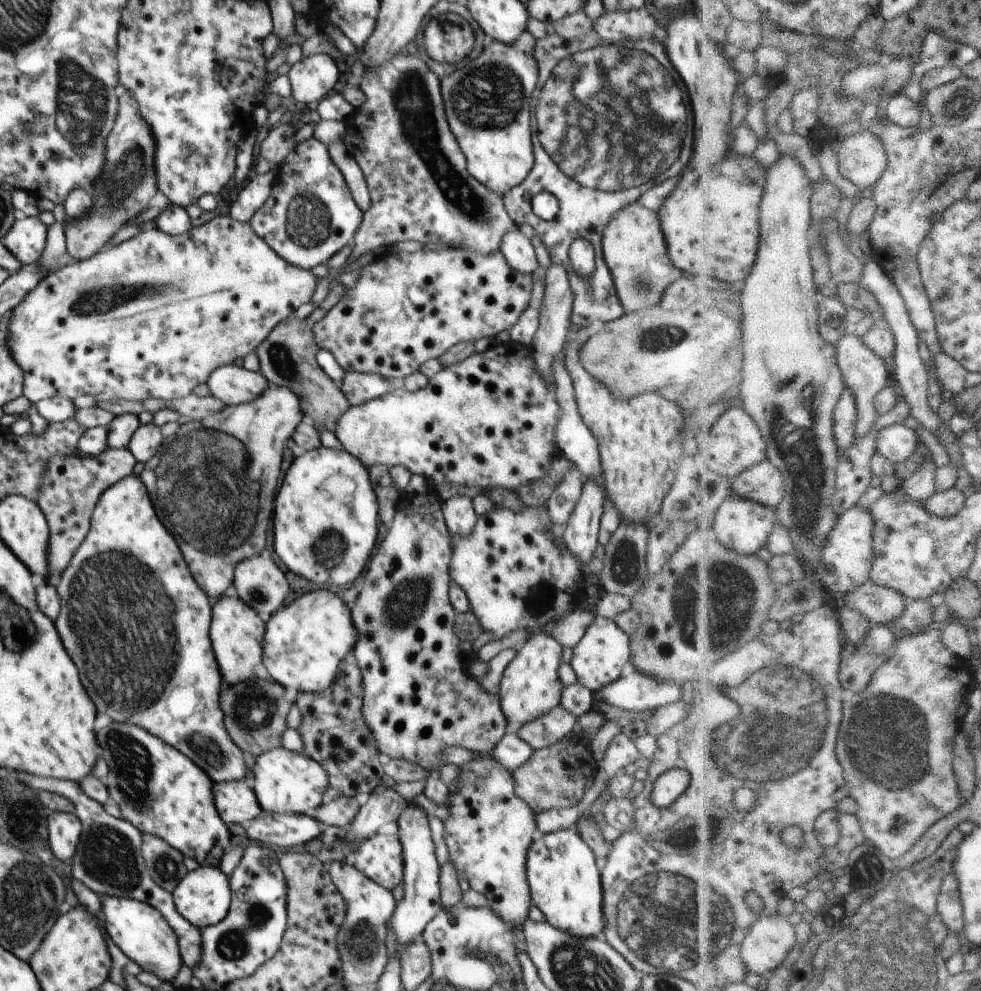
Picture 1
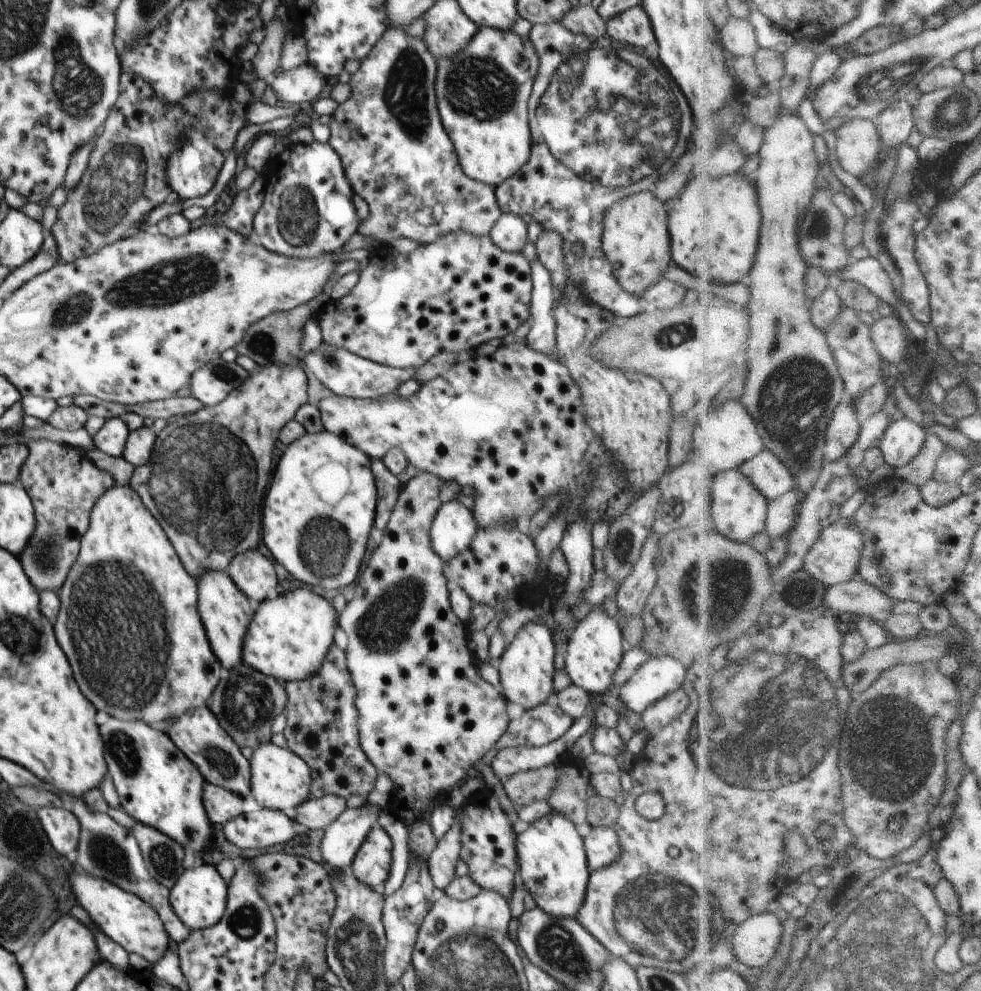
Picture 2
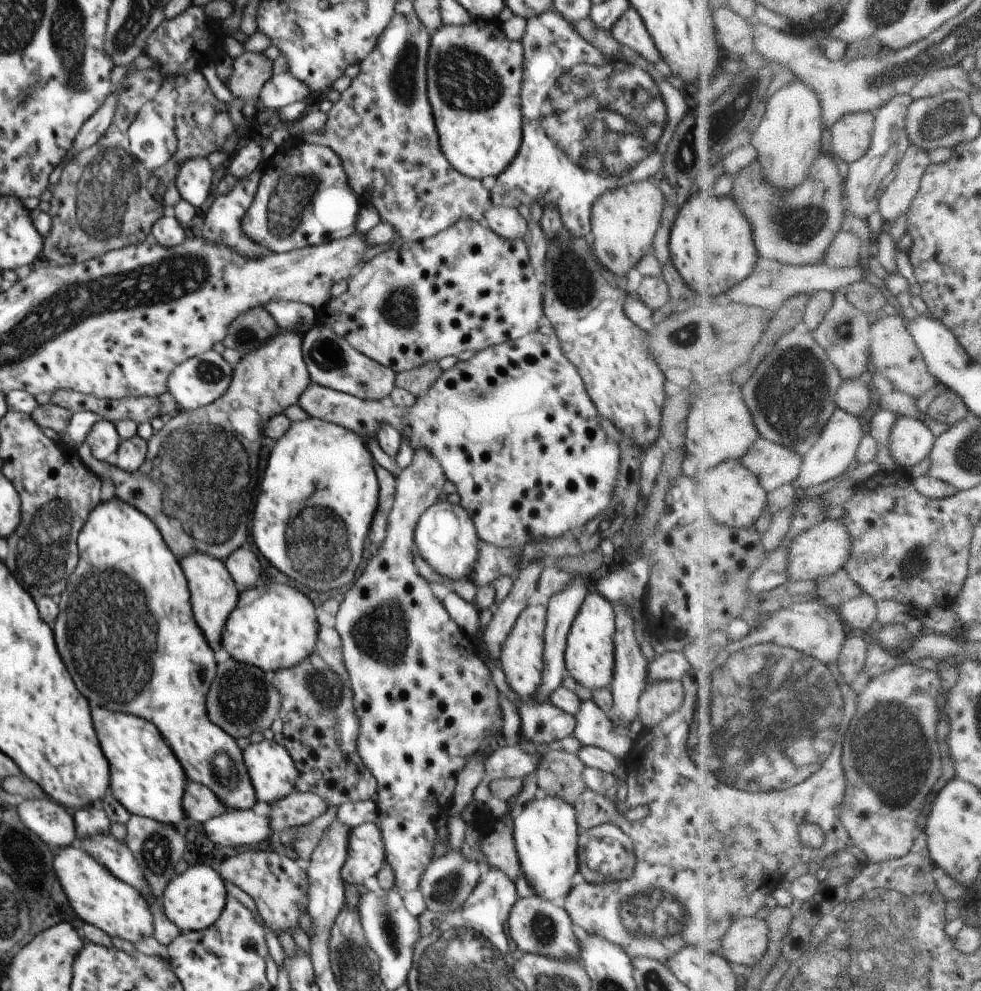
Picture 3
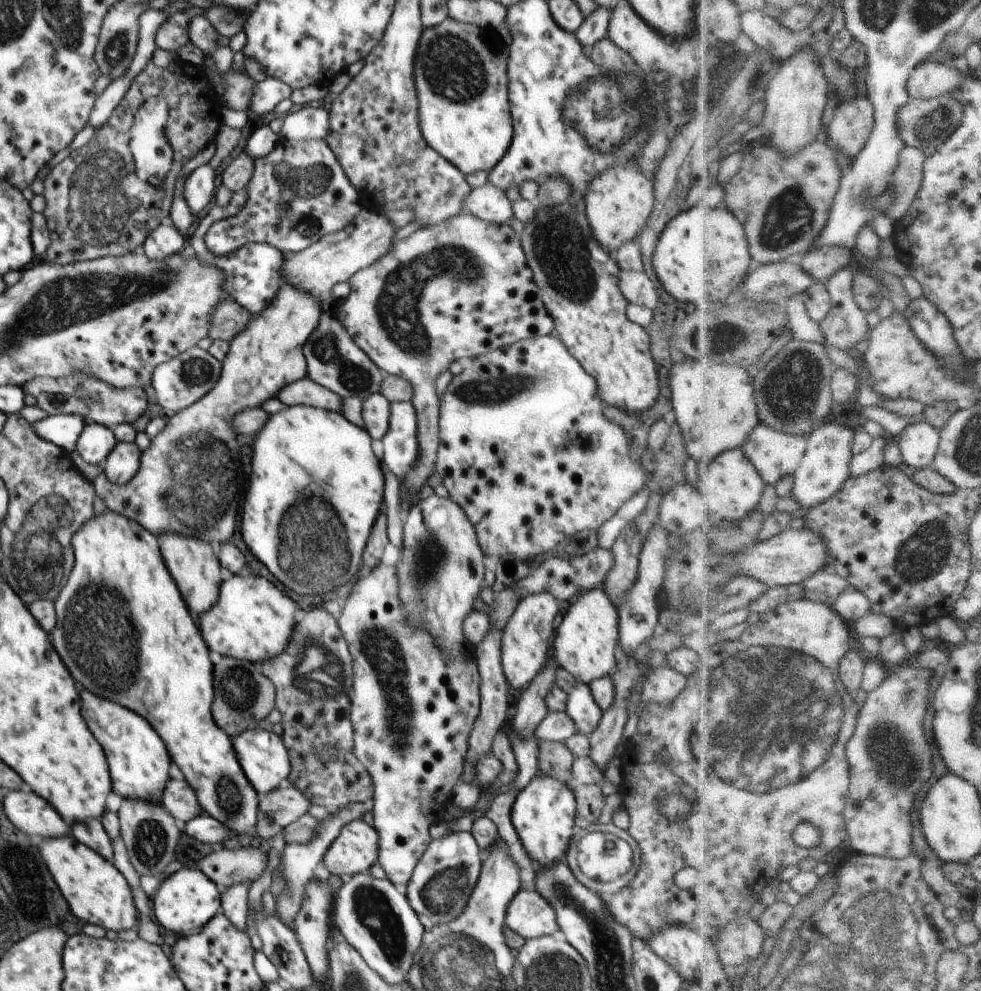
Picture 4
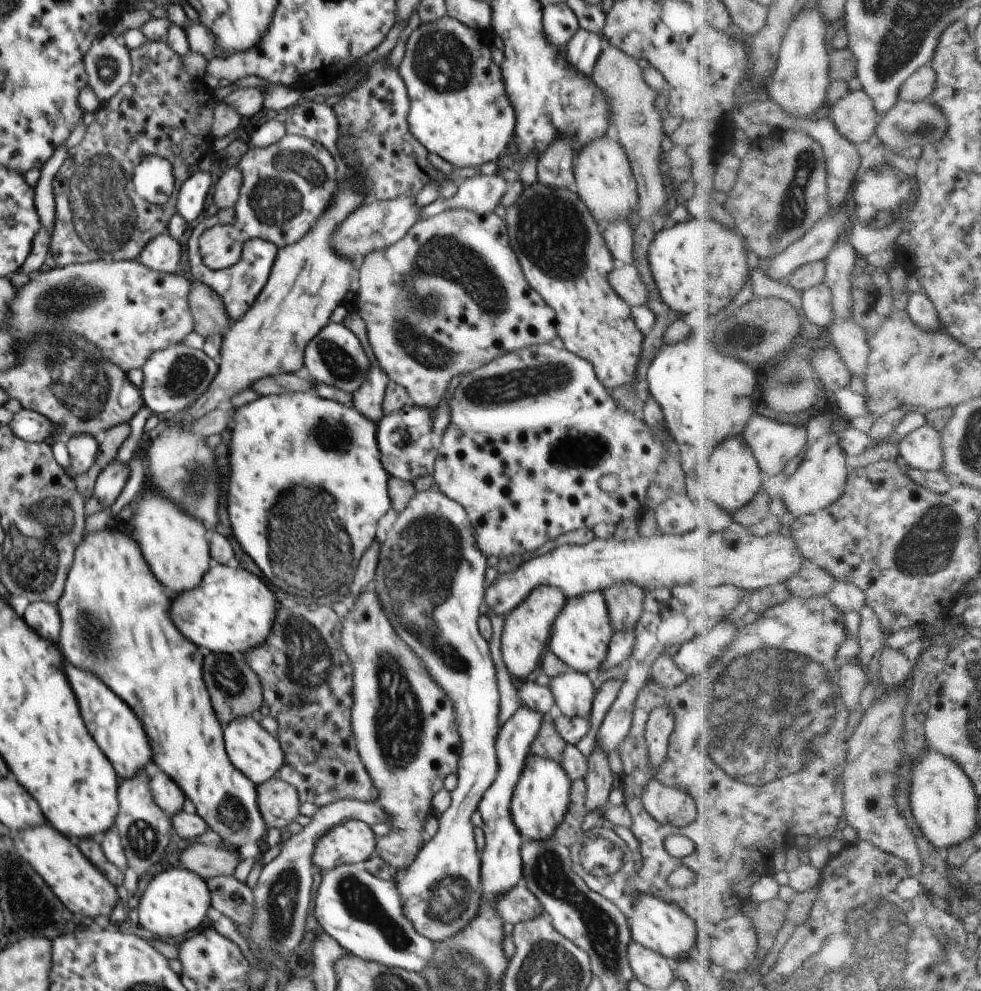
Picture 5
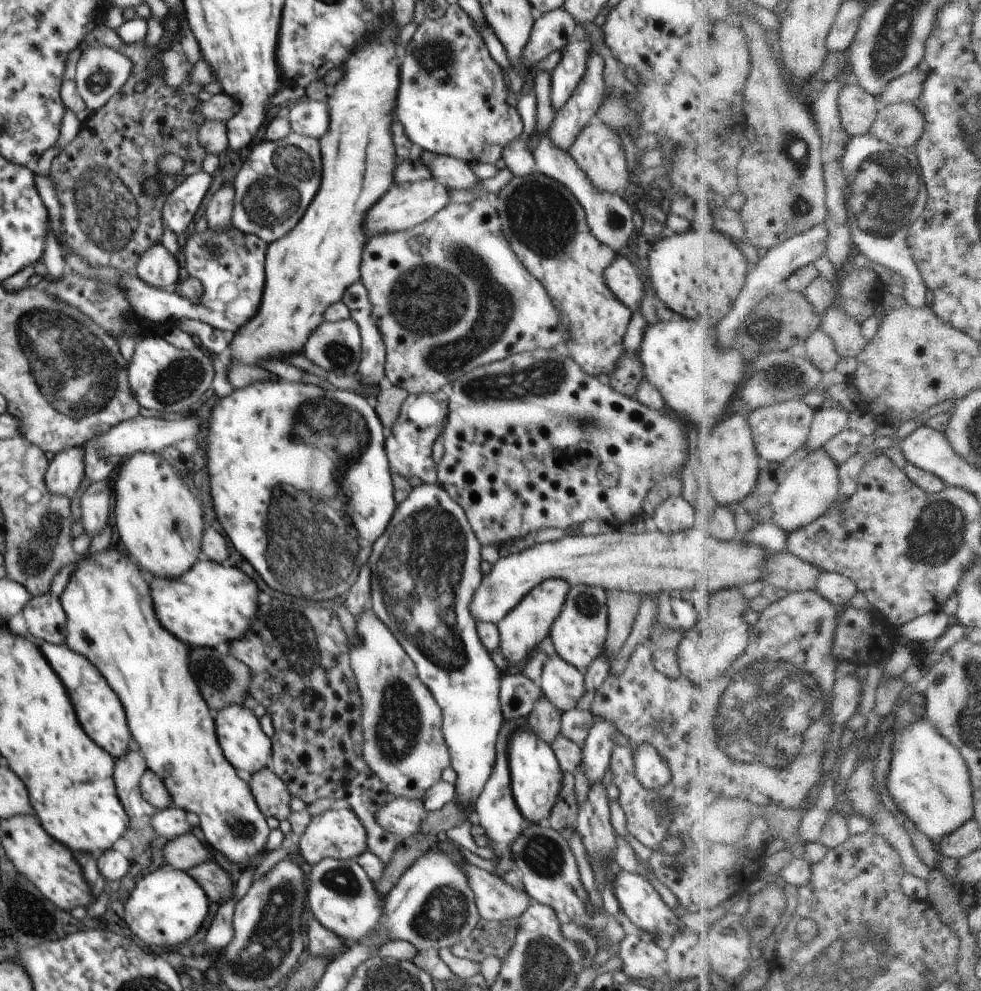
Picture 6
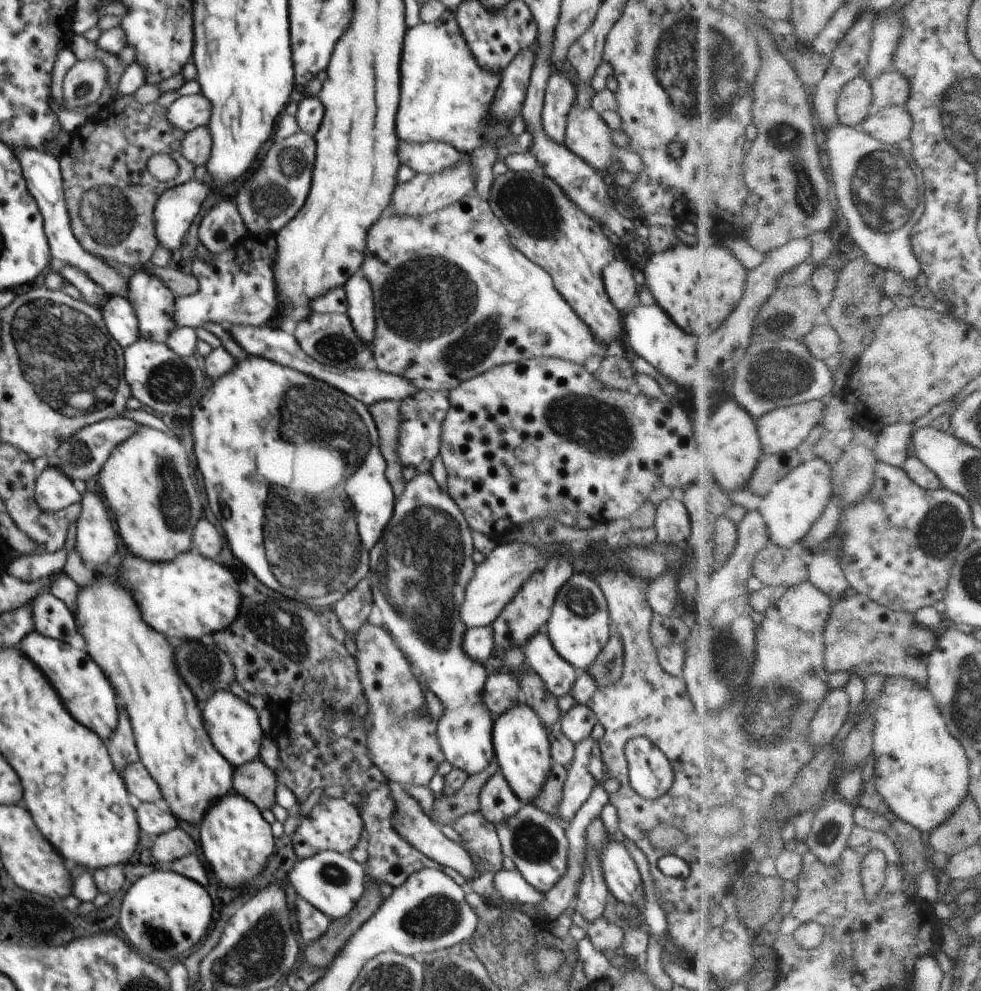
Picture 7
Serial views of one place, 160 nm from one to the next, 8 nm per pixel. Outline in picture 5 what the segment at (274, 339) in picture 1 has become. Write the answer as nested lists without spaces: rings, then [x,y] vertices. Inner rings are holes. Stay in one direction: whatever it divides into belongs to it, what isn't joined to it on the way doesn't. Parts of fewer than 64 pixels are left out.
[[[193,280],[189,305],[194,319],[195,331],[205,339],[224,334],[232,325],[222,298],[209,286]]]

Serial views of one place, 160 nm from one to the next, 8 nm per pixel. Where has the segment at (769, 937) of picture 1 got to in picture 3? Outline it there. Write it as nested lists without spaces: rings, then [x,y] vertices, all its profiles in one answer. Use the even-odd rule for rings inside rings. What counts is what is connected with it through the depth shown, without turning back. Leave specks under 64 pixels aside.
[[[741,918],[724,937],[720,952],[740,969],[757,966],[769,951],[770,933],[767,919]]]

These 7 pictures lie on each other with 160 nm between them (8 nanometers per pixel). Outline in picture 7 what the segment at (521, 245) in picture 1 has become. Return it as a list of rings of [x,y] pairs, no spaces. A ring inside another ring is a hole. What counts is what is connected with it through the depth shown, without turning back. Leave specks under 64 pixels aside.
[[[400,140],[398,156],[400,164],[411,166],[417,173],[434,174],[452,169],[461,162],[463,155],[440,141],[409,143]]]

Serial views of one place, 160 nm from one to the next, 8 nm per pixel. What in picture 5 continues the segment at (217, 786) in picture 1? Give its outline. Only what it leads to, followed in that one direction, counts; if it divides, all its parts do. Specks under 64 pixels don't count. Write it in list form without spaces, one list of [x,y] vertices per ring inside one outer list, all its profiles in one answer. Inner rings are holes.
[[[159,771],[150,778],[149,787],[154,802],[168,815],[173,817],[182,811],[187,796],[165,772]]]

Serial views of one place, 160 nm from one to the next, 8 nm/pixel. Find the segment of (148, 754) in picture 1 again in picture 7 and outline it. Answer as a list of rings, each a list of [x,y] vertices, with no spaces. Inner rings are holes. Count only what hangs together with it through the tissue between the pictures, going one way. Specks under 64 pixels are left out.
[[[34,631],[20,641],[18,649],[46,674],[47,680],[62,698],[66,710],[78,722],[94,730],[104,741],[114,734],[119,723],[120,706],[116,704],[110,682],[86,651],[72,648],[67,642],[48,638]]]

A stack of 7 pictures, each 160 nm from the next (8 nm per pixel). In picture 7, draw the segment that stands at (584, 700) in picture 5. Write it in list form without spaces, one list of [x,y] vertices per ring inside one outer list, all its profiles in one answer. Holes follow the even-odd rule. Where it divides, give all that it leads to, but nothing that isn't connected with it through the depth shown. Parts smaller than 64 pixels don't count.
[[[538,632],[529,638],[521,649],[533,672],[544,681],[546,688],[556,698],[570,694],[577,679],[576,672],[572,665],[554,650],[550,639]]]

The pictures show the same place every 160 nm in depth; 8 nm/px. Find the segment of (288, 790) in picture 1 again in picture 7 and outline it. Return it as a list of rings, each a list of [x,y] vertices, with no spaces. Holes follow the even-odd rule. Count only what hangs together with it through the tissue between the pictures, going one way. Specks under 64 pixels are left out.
[[[219,690],[200,706],[203,723],[213,745],[233,767],[258,758],[264,730],[258,721],[258,711],[248,701],[240,699],[230,690]]]

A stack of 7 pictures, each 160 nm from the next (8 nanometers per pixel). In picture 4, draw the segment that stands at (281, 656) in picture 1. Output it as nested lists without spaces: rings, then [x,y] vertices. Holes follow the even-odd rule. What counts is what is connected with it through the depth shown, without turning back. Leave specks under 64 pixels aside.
[[[250,572],[225,574],[218,600],[201,614],[198,626],[210,650],[255,664],[273,659],[287,649],[299,614],[296,602],[270,580]]]

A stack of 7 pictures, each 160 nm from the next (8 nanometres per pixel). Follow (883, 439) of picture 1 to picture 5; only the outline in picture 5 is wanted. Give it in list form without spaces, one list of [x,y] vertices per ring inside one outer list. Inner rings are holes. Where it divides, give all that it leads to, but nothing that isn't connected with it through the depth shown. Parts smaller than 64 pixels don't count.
[[[926,424],[901,442],[901,456],[910,468],[923,471],[945,470],[944,438],[935,426]]]

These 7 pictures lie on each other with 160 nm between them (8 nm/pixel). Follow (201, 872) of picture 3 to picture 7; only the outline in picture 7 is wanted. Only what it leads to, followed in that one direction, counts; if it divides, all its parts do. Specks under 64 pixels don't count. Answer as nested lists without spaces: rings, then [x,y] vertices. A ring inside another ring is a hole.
[[[163,867],[135,879],[123,897],[120,912],[120,928],[128,936],[129,944],[152,960],[159,960],[160,964],[167,965],[169,960],[178,959],[178,956],[188,952],[204,938],[204,934],[212,924],[214,910],[212,910],[212,900],[201,884]]]

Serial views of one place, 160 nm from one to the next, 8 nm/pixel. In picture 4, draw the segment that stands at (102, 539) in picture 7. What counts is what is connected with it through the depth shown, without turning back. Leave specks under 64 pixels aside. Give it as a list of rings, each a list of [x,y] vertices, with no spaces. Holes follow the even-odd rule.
[[[117,442],[102,464],[109,482],[118,486],[126,484],[138,472],[141,454],[136,443]]]

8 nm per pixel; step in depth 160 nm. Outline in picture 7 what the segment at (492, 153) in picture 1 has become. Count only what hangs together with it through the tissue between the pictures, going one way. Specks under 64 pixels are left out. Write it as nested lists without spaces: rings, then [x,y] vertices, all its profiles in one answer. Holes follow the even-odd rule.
[[[446,9],[436,22],[421,22],[407,29],[400,68],[402,96],[396,128],[402,141],[440,141],[469,156],[476,148],[508,136],[512,122],[492,123],[489,119],[502,72],[483,69],[476,62],[452,11]]]

